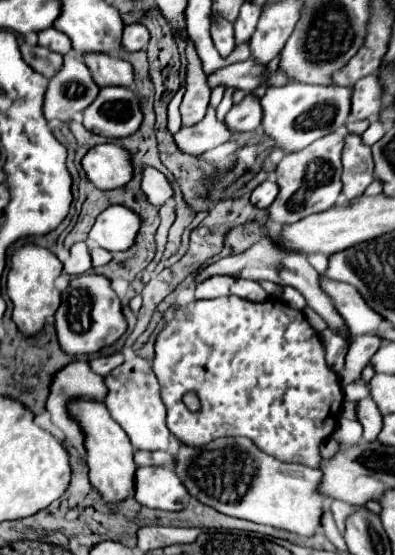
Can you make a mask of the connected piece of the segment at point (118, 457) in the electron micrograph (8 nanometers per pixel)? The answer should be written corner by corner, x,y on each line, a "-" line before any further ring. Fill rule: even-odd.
80,401
76,405
72,403
68,409
74,415
74,419
80,421
80,427
84,429
84,435
86,435
84,447
86,447
86,461
90,467
90,485
100,493
100,497
106,503
120,503
128,499
134,493
134,487
136,487
134,477
138,469
138,465
134,463
134,447
130,445
128,435
110,417
104,403

